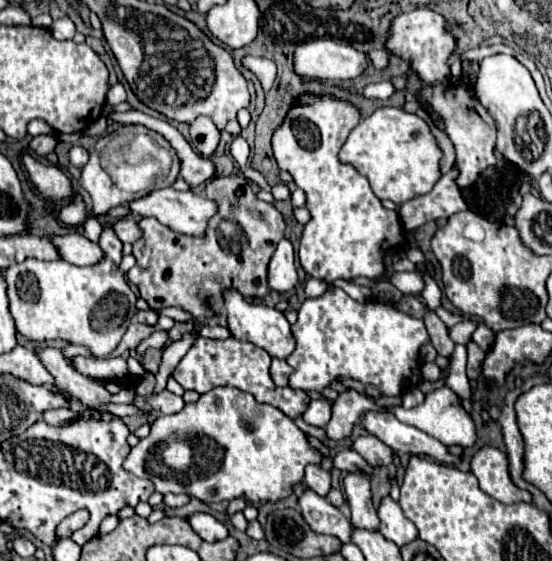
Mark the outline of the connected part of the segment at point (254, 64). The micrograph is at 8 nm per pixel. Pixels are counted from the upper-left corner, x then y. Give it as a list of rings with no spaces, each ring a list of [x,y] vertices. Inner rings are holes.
[[[245,56],[243,58],[243,64],[259,78],[261,86],[263,86],[263,92],[267,94],[275,82],[275,64],[273,60],[267,60],[267,58],[255,58],[255,56]]]

